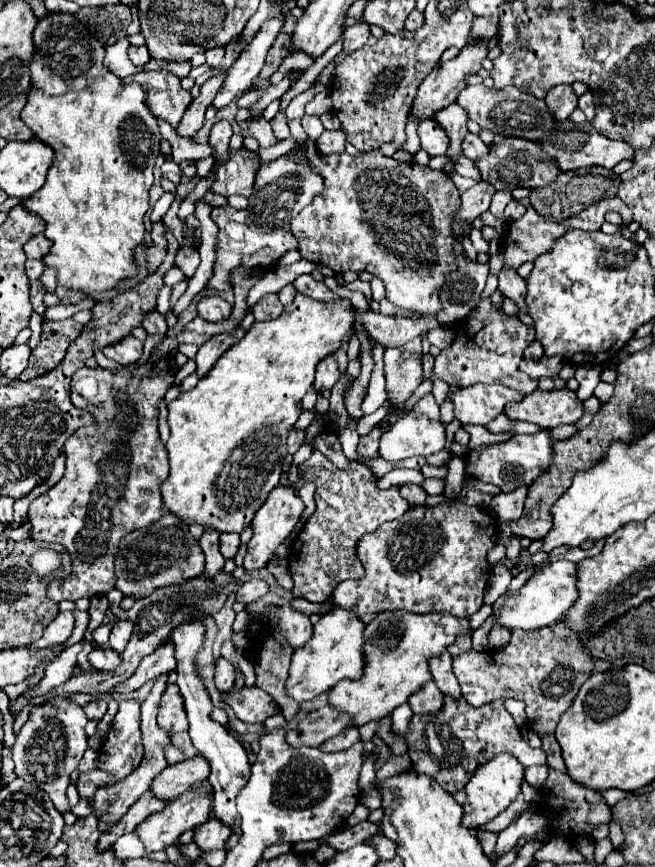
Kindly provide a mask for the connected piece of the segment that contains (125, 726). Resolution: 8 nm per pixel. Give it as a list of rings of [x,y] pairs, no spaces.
[[[123,700],[119,704],[119,712],[115,714],[105,744],[99,750],[97,768],[113,774],[115,780],[127,778],[141,764],[143,744],[139,708],[141,704],[135,700]]]

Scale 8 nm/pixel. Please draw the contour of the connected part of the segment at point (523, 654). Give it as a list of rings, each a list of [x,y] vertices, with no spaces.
[[[563,622],[553,628],[545,626],[539,630],[513,630],[509,646],[489,652],[463,652],[453,658],[453,674],[459,680],[463,698],[479,708],[497,698],[517,698],[527,706],[527,722],[531,730],[541,738],[543,752],[547,754],[547,766],[565,772],[559,744],[553,736],[559,716],[571,706],[581,684],[589,678],[593,670],[593,658],[587,654],[585,646],[577,642],[575,632],[567,630]]]

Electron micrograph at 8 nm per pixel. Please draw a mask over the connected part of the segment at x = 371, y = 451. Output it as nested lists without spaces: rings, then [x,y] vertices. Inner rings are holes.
[[[373,428],[367,436],[363,436],[359,440],[359,456],[377,456],[377,448],[379,448],[379,438],[381,438],[383,430]]]

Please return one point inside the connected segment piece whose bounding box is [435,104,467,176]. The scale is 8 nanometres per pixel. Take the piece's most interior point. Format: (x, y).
(453, 120)

